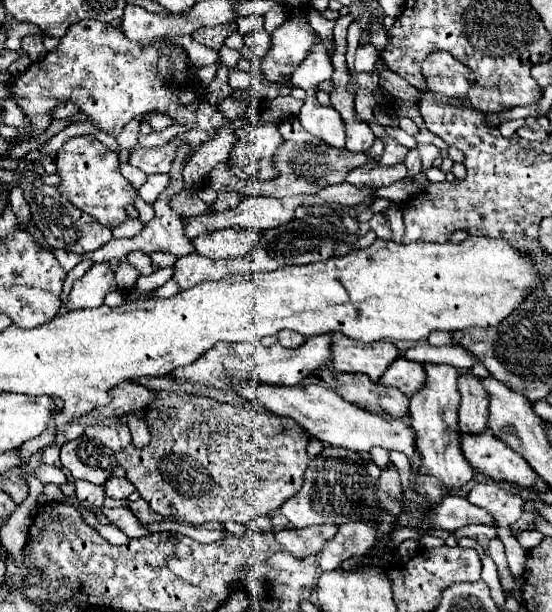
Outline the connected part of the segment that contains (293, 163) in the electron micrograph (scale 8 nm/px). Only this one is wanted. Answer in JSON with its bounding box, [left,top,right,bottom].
[204,118,372,198]

